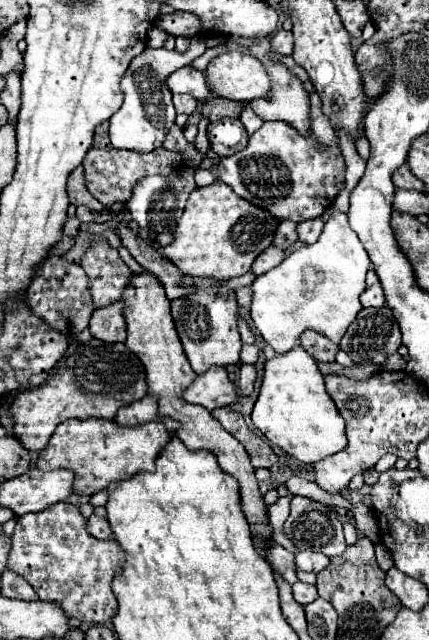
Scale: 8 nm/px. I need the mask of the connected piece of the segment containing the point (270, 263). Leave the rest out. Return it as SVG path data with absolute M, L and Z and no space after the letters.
M268 247L262 255L258 255L258 257L256 257L256 261L254 261L254 265L252 265L254 275L258 277L258 275L262 275L262 273L266 273L266 271L274 269L276 265L280 265L280 263L282 263L282 259L284 259L284 257L286 257L286 253L284 253L282 249L278 249L278 247Z

